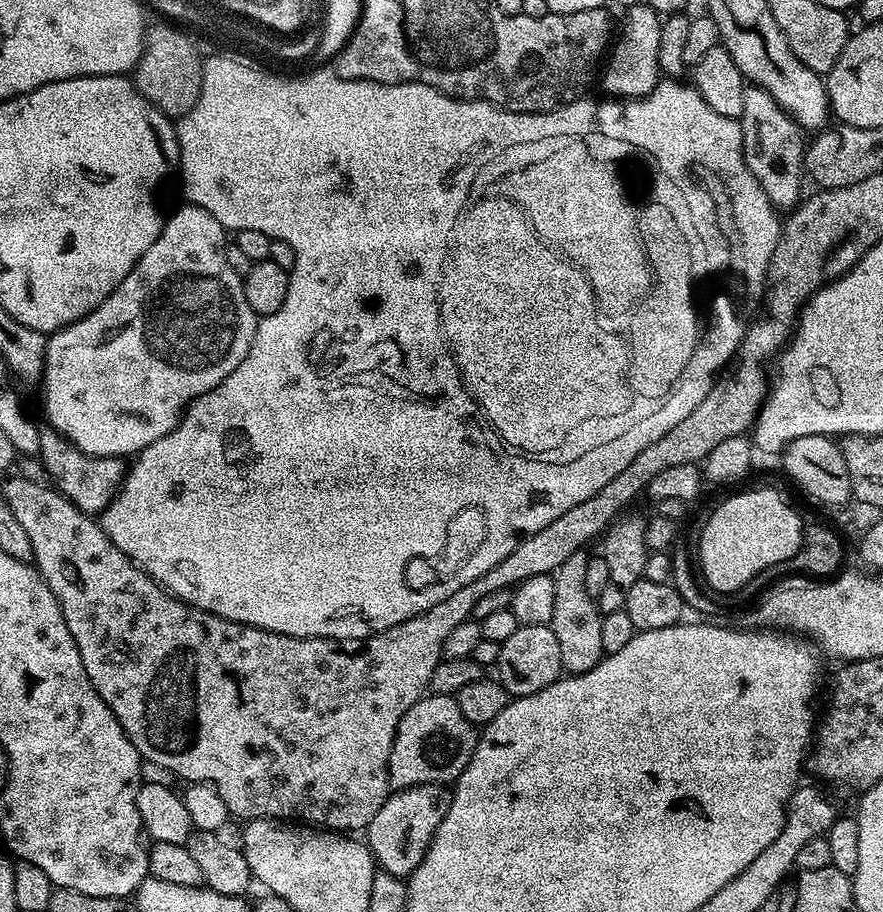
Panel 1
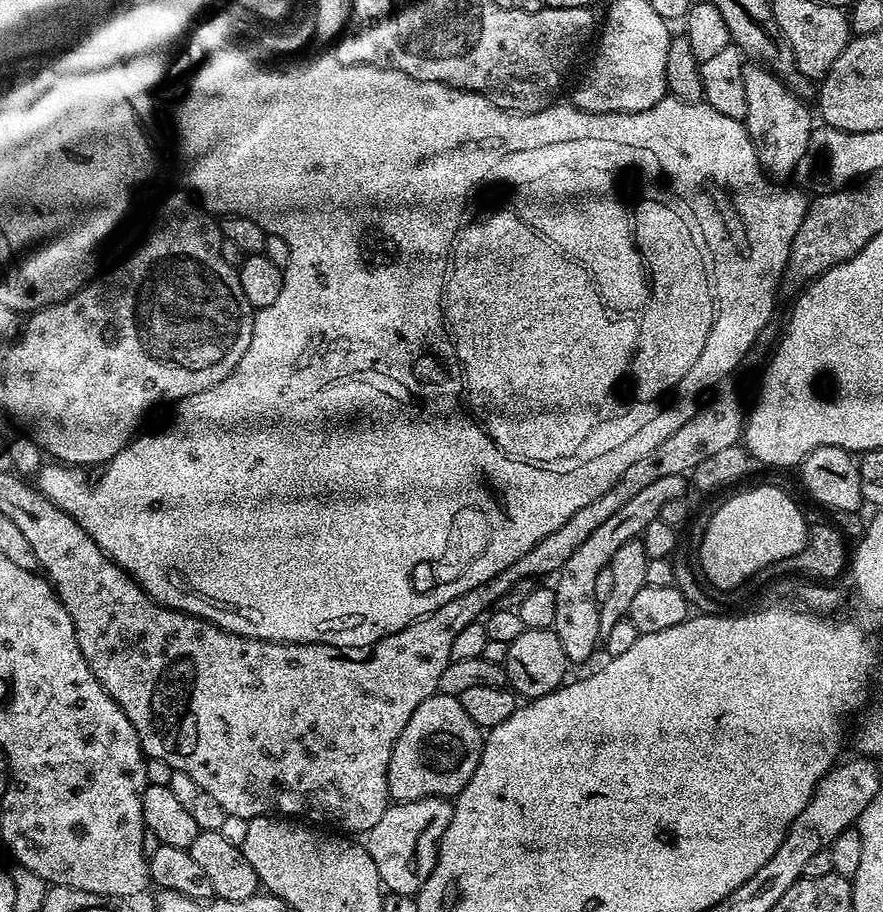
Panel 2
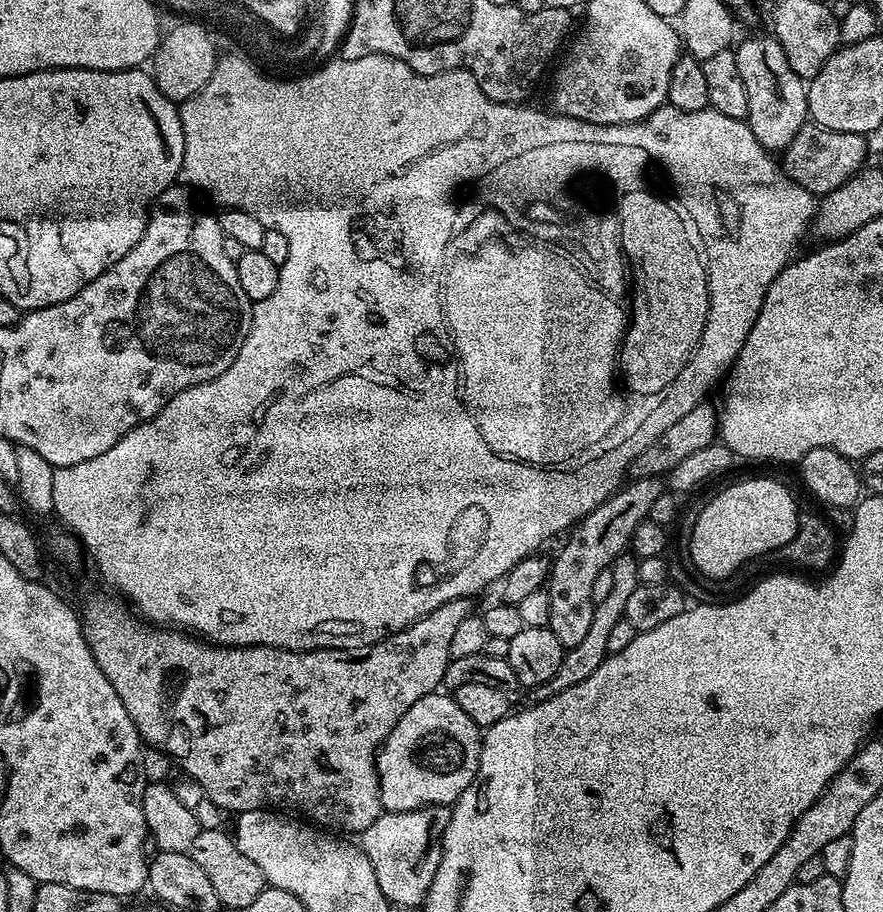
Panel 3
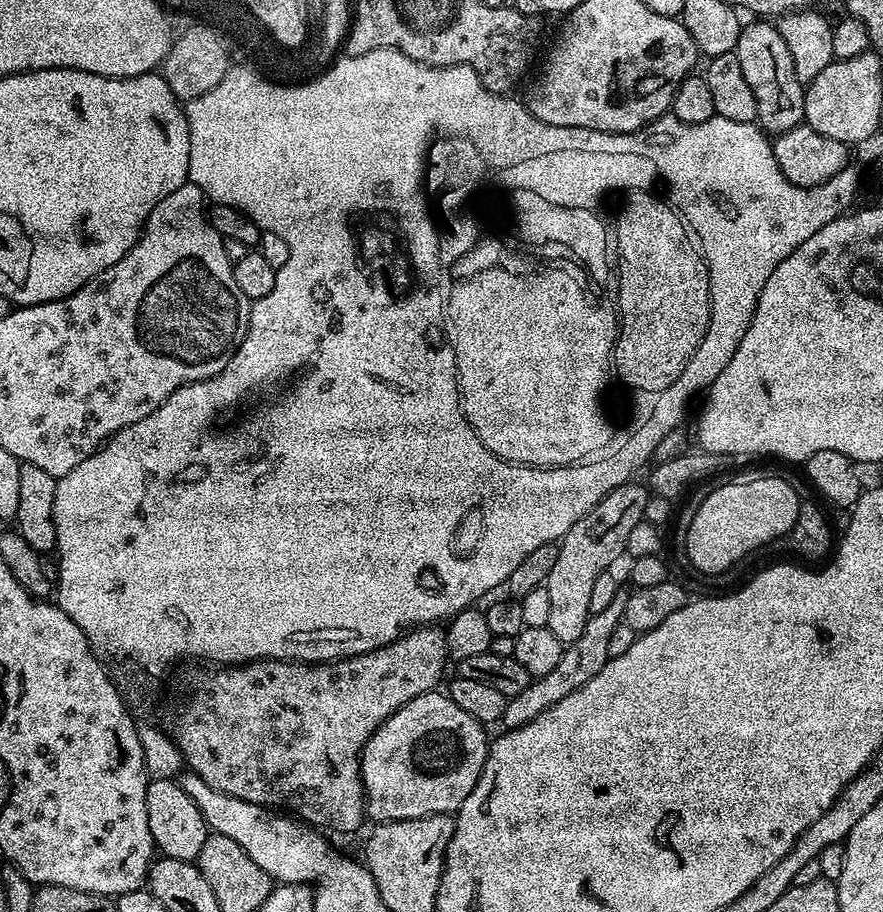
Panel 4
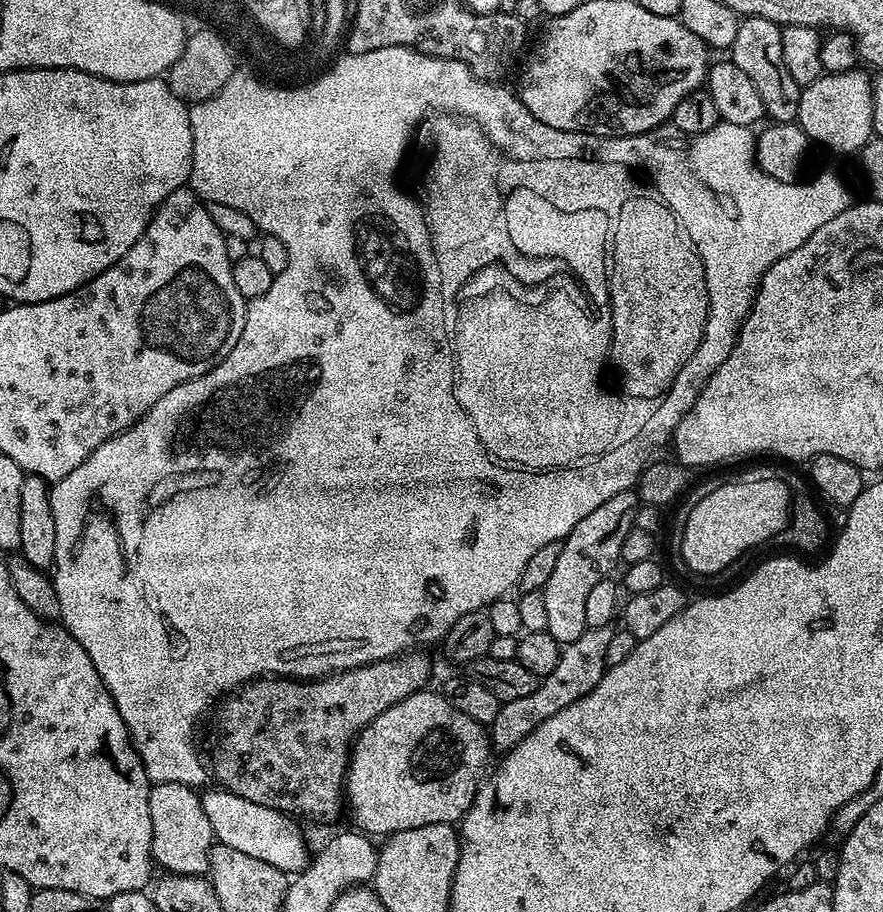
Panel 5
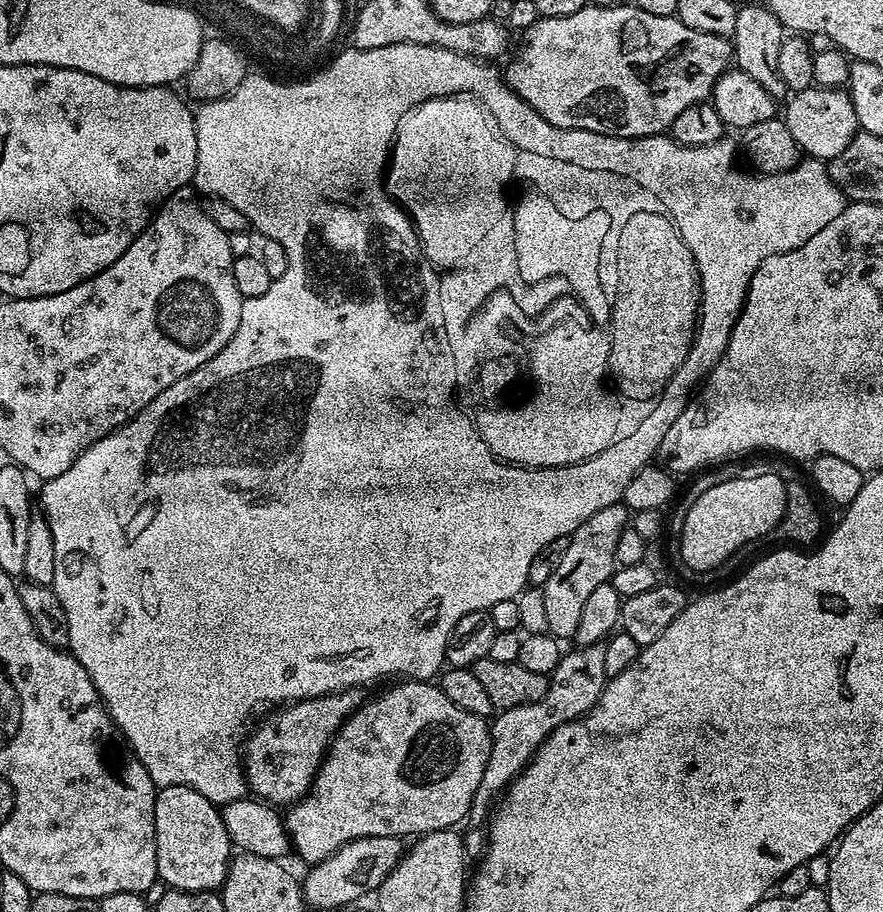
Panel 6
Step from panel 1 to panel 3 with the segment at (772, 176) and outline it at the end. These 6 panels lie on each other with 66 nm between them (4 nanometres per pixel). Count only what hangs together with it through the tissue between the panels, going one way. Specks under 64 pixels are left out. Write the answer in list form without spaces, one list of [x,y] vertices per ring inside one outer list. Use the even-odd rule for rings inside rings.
[[[765,34],[742,40],[735,45],[734,51],[738,58],[738,75],[742,78],[742,86],[746,86],[746,123],[762,147],[773,154],[783,153],[790,142],[794,142],[798,130],[809,123],[808,89],[805,81],[790,70],[790,62],[775,36]]]

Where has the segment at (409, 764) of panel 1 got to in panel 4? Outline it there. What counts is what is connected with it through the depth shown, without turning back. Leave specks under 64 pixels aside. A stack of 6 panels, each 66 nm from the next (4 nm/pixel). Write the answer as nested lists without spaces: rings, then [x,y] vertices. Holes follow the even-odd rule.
[[[433,690],[406,702],[368,739],[360,756],[360,773],[364,783],[364,806],[369,821],[413,820],[427,816],[447,816],[460,811],[462,802],[474,790],[488,757],[490,736],[466,710],[454,706],[443,691]]]

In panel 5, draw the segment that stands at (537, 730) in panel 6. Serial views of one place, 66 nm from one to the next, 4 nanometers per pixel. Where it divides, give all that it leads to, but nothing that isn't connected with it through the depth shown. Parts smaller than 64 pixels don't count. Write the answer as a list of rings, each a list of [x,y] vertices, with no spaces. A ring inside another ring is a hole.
[[[612,624],[587,628],[582,634],[582,638],[578,638],[578,642],[563,645],[558,658],[558,666],[554,666],[554,670],[550,670],[550,674],[543,677],[542,683],[534,690],[534,694],[526,694],[526,698],[514,698],[501,703],[498,718],[494,718],[494,722],[490,726],[491,747],[495,751],[497,748],[497,753],[500,754],[509,752],[539,724],[546,722],[546,718],[558,714],[558,710],[562,710],[566,706],[578,702],[578,698],[590,694],[590,690],[594,690],[594,686],[598,686],[598,682],[608,668],[606,649],[608,649],[610,638],[614,638],[616,631],[617,629]]]

